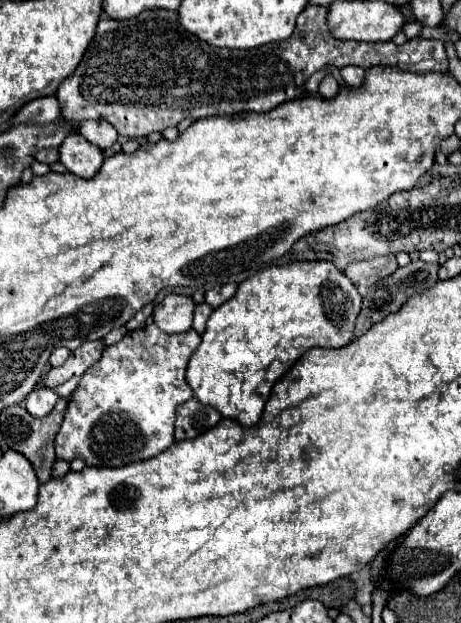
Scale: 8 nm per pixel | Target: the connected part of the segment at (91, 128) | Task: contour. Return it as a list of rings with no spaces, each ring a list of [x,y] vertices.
[[[83,121],[79,125],[79,133],[99,149],[107,149],[117,141],[115,127],[109,125],[109,121]]]

